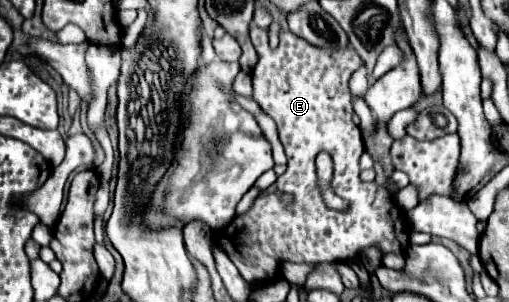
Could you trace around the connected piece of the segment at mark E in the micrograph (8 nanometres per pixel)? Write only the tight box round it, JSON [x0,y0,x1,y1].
[214,26,408,286]

